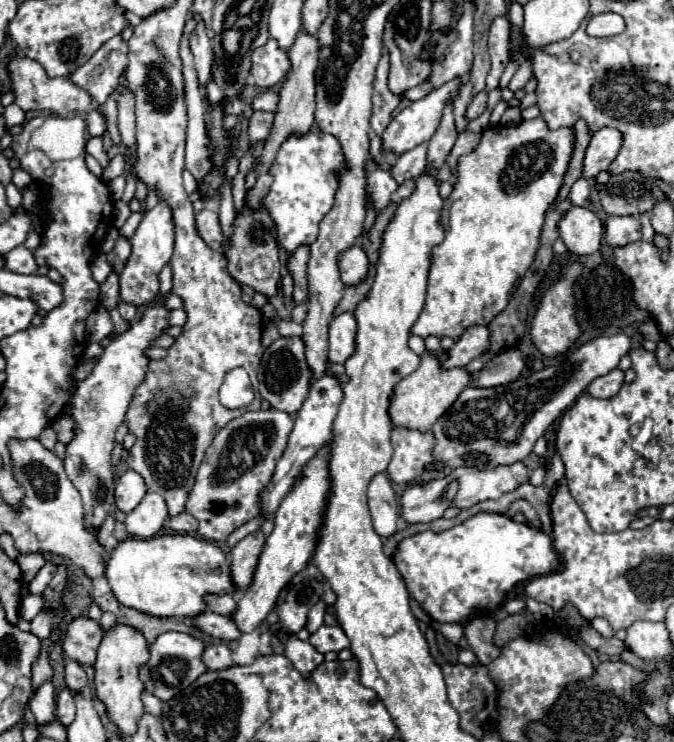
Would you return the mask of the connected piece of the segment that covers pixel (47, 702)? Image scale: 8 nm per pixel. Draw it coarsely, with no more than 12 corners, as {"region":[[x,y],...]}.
{"region":[[42,682],[28,706],[38,724],[54,722],[54,686]]}

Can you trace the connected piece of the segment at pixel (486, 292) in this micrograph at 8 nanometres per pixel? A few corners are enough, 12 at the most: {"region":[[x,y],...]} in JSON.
{"region":[[538,116],[458,158],[410,330],[458,340],[534,262],[572,130]]}

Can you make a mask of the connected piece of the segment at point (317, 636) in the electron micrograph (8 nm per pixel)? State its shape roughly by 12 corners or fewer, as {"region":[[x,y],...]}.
{"region":[[338,624],[320,626],[310,644],[326,654],[350,646]]}

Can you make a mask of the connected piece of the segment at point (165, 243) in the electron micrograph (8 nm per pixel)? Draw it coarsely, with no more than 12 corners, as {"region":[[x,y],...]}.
{"region":[[158,202],[130,236],[120,300],[146,306],[170,262],[174,226]]}

